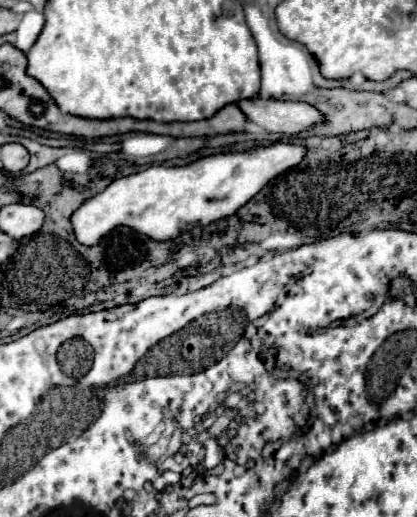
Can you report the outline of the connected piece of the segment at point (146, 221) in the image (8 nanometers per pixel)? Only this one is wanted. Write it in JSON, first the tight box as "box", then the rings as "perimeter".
{"box":[71,143,305,247],"perimeter":[[[273,143],[247,153],[219,153],[203,157],[185,167],[153,165],[135,175],[115,179],[105,191],[87,199],[71,215],[75,239],[85,247],[95,247],[119,225],[129,225],[135,233],[143,233],[153,241],[177,239],[193,227],[235,215],[237,209],[255,197],[271,179],[295,167],[303,157],[305,147],[301,145]]]}

